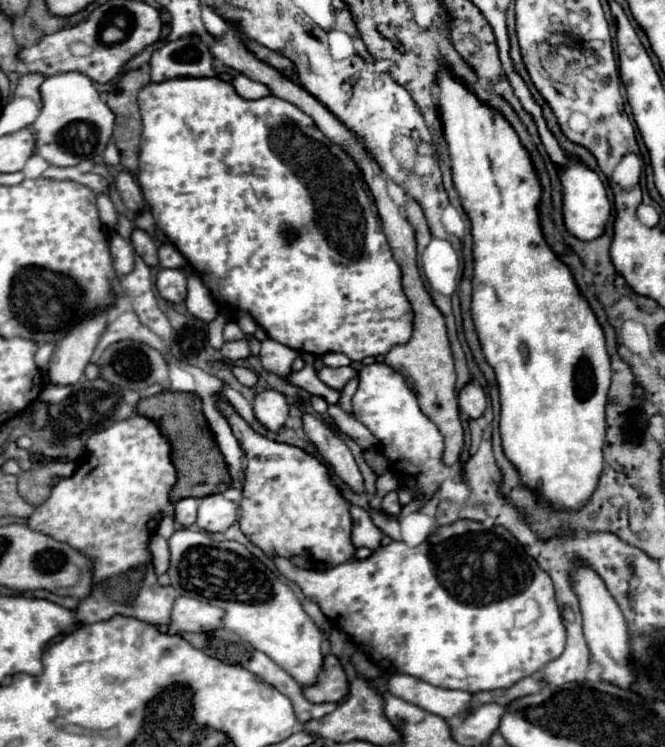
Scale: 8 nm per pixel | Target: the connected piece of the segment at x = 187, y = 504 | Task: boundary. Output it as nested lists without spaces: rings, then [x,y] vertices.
[[[180,499],[174,505],[174,519],[182,525],[182,527],[190,527],[196,521],[196,511],[198,511],[198,503],[200,499]]]

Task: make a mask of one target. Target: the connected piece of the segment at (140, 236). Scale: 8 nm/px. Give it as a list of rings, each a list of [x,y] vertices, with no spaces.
[[[134,229],[130,235],[130,243],[134,245],[136,253],[142,257],[142,261],[150,267],[158,265],[158,245],[156,241],[142,229]]]

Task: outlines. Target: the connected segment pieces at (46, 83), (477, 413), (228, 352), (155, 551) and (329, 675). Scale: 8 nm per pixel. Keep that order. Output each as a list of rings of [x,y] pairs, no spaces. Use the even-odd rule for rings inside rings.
[[[58,73],[42,81],[40,95],[42,111],[28,127],[32,133],[36,133],[34,155],[40,155],[54,167],[70,167],[102,155],[112,137],[114,113],[100,99],[92,79],[88,79],[84,73]]]
[[[468,383],[460,395],[458,395],[458,401],[460,401],[460,411],[464,415],[468,415],[470,419],[478,419],[482,417],[484,409],[486,409],[486,395],[480,387]]]
[[[242,339],[242,341],[230,341],[230,343],[224,343],[222,349],[220,349],[222,357],[228,359],[228,361],[238,361],[238,359],[246,359],[250,355],[250,347],[248,347],[248,339]]]
[[[152,535],[152,541],[150,541],[150,553],[152,553],[152,559],[154,559],[156,575],[166,573],[166,571],[168,571],[168,561],[170,561],[170,551],[168,551],[166,539],[160,537],[160,535]]]
[[[328,655],[324,657],[322,671],[314,685],[304,685],[302,693],[312,703],[328,703],[328,701],[340,701],[348,693],[348,681],[344,675],[344,669],[340,667],[338,659]]]

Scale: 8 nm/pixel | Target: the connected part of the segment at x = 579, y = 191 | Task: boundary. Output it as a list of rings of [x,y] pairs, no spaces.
[[[574,161],[568,167],[568,171],[560,173],[560,183],[562,183],[562,211],[564,211],[566,229],[582,241],[590,241],[602,235],[604,225],[610,217],[610,201],[606,197],[606,189],[600,177],[588,167],[584,167],[582,163]]]

